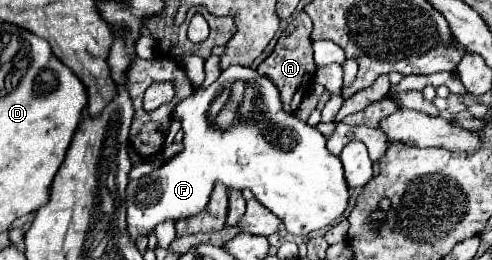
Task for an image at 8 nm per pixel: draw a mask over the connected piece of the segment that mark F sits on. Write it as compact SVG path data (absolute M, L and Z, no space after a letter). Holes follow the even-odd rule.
M243 66L227 68L209 88L195 88L189 98L181 100L173 110L173 118L181 120L185 150L157 168L149 178L131 180L127 186L127 222L133 242L141 234L149 236L163 220L189 218L201 212L209 202L215 182L237 190L249 188L293 236L329 228L347 210L349 186L341 160L325 148L325 136L317 128L283 112L277 88L269 78L261 78L257 70ZM235 82L251 84L257 90L253 110L239 114L231 128L219 128L209 118L209 108Z

